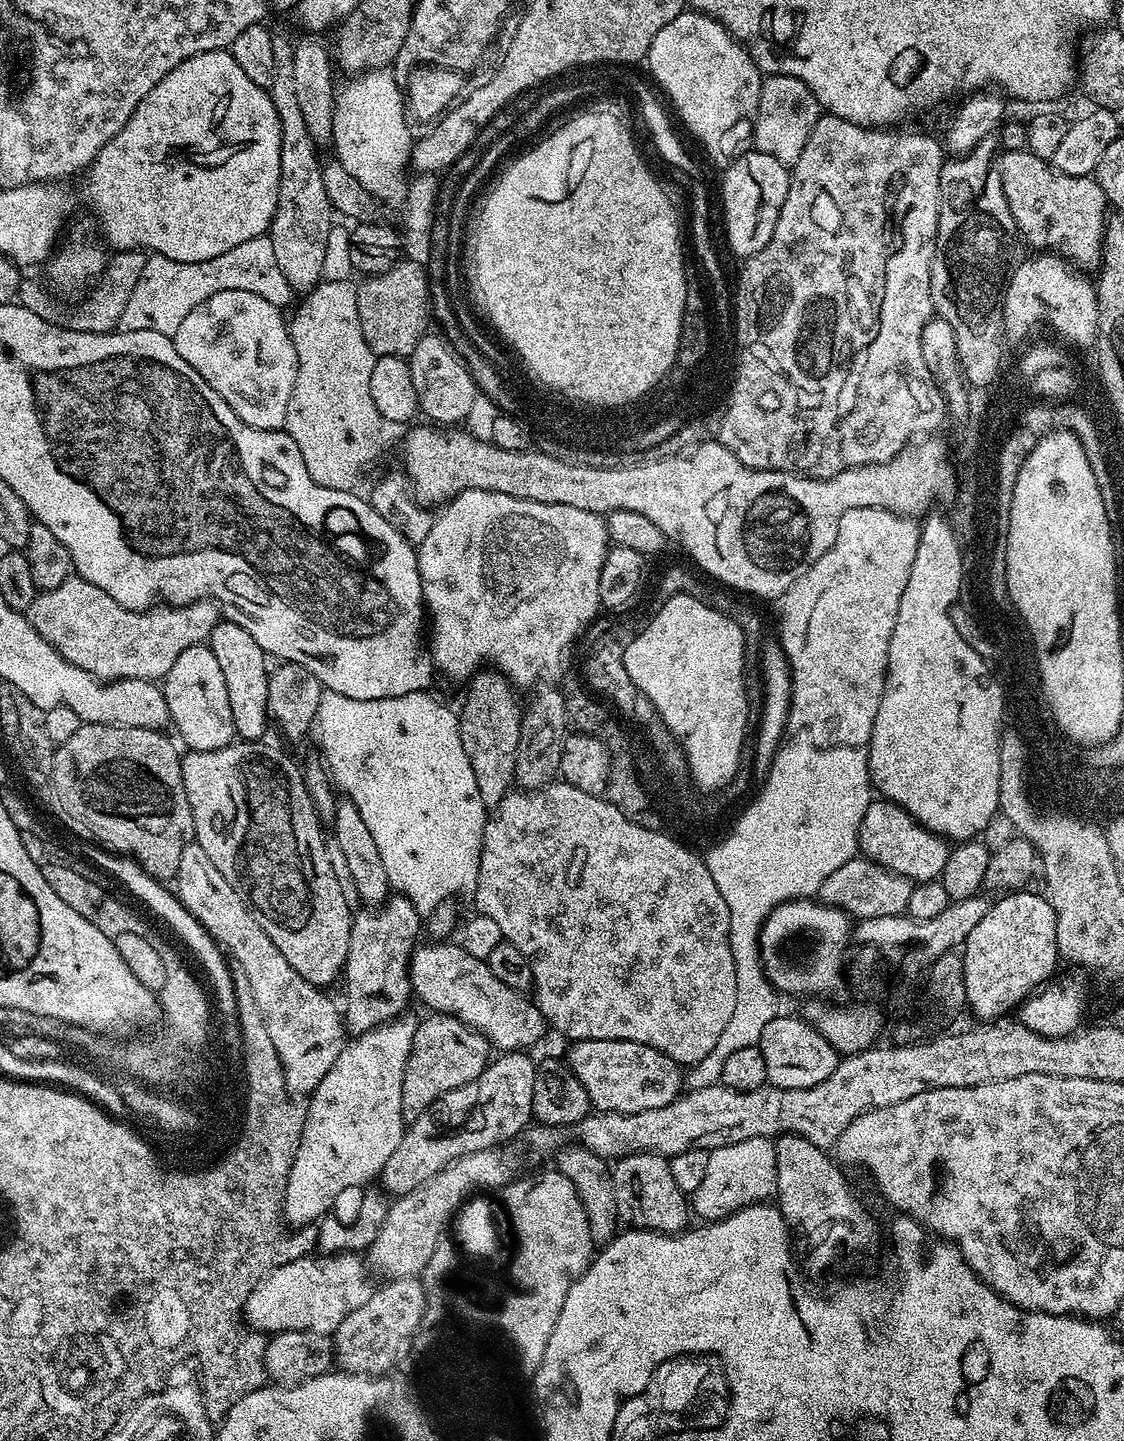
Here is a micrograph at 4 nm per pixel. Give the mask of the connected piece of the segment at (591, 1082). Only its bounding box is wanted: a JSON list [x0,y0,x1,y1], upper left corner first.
[566,1040,681,1112]

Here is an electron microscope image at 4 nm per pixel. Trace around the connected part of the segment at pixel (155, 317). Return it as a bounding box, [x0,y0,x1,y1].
[119,235,294,337]

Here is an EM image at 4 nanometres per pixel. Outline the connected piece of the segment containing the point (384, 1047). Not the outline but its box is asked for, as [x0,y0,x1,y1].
[282,1014,417,1225]

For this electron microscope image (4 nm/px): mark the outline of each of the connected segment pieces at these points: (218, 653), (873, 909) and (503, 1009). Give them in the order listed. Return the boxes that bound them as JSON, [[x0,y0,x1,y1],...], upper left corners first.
[[210,620,270,742],[818,858,913,921],[408,943,545,1052]]

